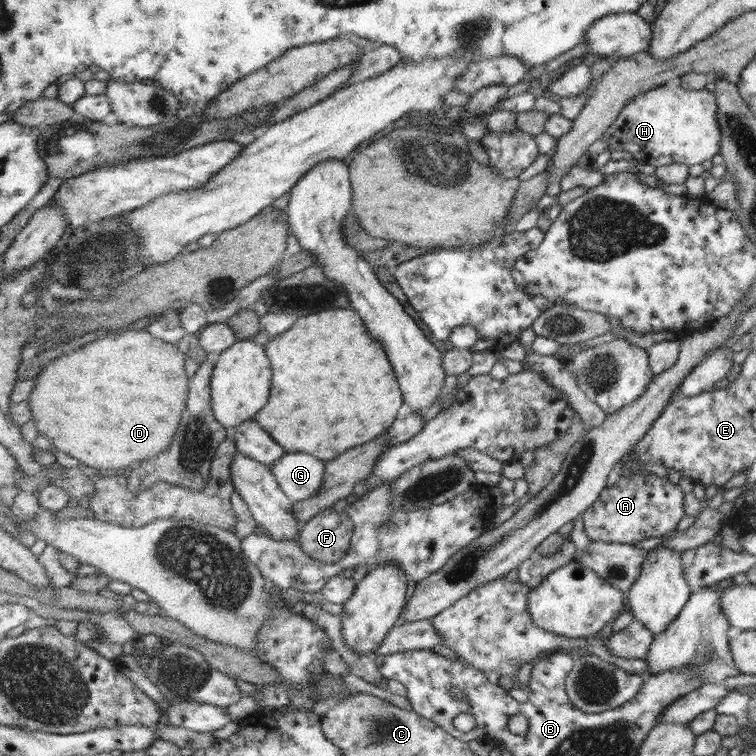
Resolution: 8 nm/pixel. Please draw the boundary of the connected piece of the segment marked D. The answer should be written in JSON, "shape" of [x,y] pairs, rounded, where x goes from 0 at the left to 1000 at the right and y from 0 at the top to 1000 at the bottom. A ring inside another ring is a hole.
{"shape":[[[192,435],[163,438],[159,442],[147,440],[132,448],[126,448],[95,467],[89,467],[82,472],[70,475],[46,497],[48,507],[36,530],[42,545],[42,554],[48,560],[49,570],[52,574],[62,577],[78,598],[101,607],[107,612],[107,616],[116,615],[132,624],[140,622],[160,624],[165,619],[179,619],[180,616],[176,611],[205,606],[218,593],[224,593],[231,571],[237,571],[237,566],[239,566],[242,544],[247,542],[247,528],[250,526],[251,513],[251,500],[247,497],[247,489],[245,489],[245,479],[247,478],[249,472],[237,463],[234,456],[218,452]]]}

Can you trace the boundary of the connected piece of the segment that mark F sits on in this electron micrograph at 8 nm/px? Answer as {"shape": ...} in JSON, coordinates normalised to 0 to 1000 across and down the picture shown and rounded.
{"shape":[[[431,673],[398,698],[396,718],[411,738],[438,746],[460,733],[467,709],[468,690],[460,679]]]}

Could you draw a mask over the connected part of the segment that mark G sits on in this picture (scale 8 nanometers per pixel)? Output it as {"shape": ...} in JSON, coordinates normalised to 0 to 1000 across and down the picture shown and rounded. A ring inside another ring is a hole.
{"shape":[[[380,599],[358,616],[369,644],[388,663],[413,660],[422,653],[430,627],[431,611],[403,599]]]}

